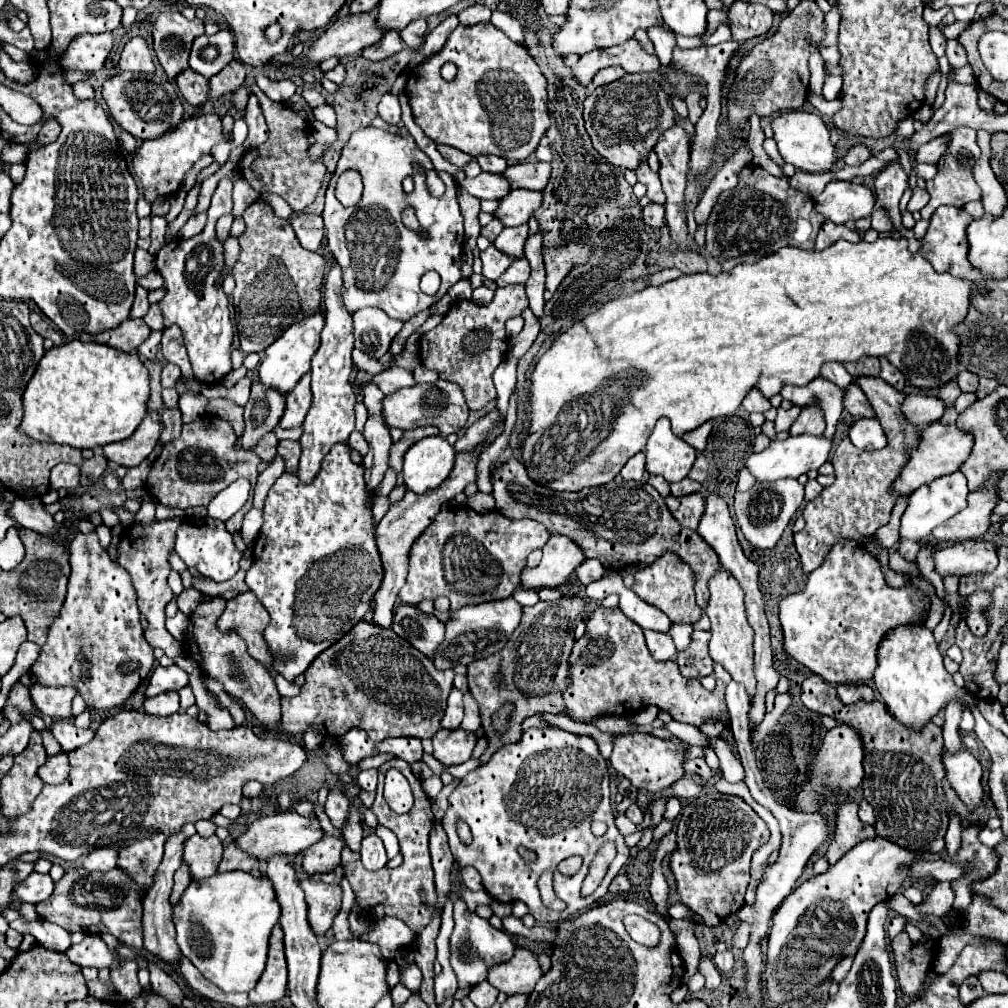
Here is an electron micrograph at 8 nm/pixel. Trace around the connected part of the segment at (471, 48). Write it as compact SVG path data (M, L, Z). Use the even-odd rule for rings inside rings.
M477 23L471 27L459 25L443 45L439 53L427 61L413 67L407 75L405 93L413 111L415 123L423 129L427 137L435 143L455 147L471 157L497 155L507 161L525 161L539 145L539 139L549 129L549 109L547 109L547 89L545 77L539 65L533 61L529 51L513 43L505 33L495 29L491 23ZM443 63L455 63L457 75L453 81L445 81L439 73Z

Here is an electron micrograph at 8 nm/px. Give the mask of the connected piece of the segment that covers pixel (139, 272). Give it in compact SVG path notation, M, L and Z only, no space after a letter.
M137 247L137 251L135 251L135 275L143 277L153 269L155 269L155 257L149 251L143 251Z

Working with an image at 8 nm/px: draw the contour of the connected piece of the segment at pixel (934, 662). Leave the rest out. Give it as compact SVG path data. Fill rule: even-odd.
M925 625L893 629L881 641L877 649L877 659L879 667L873 677L875 689L887 711L907 729L923 729L951 701L959 701L961 707L969 711L977 705L977 699L973 695L953 683L953 677L943 667L943 655L935 645L933 633Z

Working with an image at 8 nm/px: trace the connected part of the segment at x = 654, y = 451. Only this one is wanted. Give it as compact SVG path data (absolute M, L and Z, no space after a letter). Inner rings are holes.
M667 419L657 421L643 453L645 471L649 475L661 475L669 483L685 479L695 461L695 449L673 435Z

